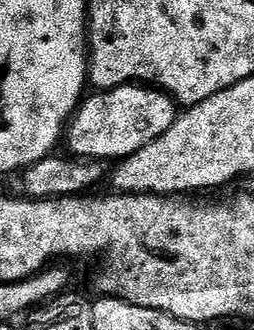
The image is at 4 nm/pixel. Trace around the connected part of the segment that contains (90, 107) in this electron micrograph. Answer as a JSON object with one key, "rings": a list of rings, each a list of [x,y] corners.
{"rings":[[[146,84],[118,86],[115,89],[89,95],[78,107],[67,127],[64,142],[77,159],[109,162],[134,155],[140,148],[152,144],[178,119],[180,110],[165,90]]]}

